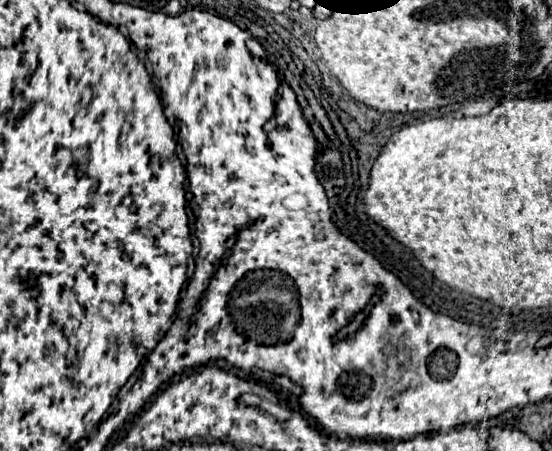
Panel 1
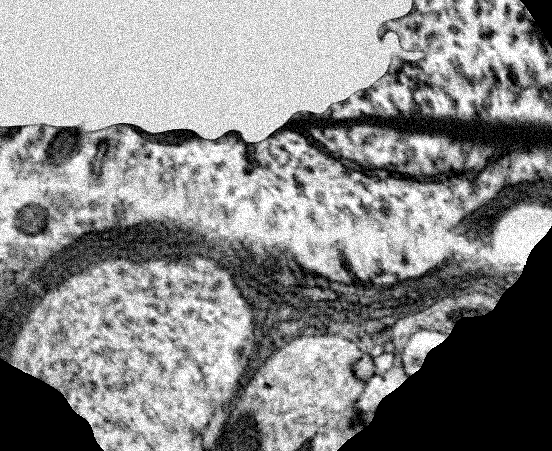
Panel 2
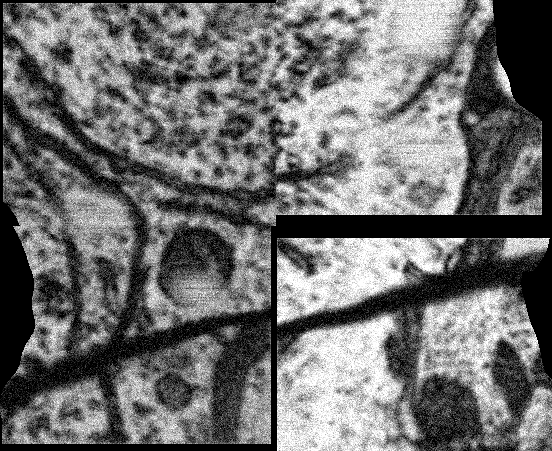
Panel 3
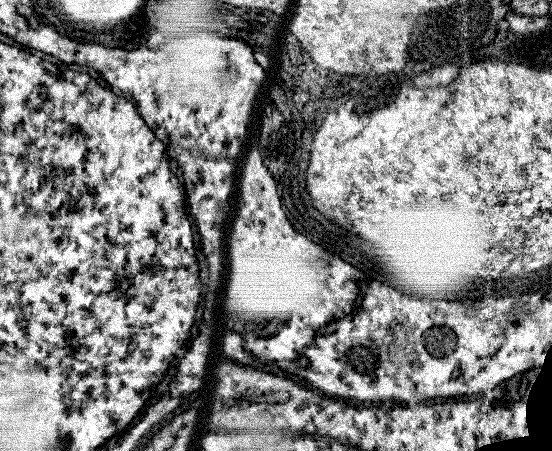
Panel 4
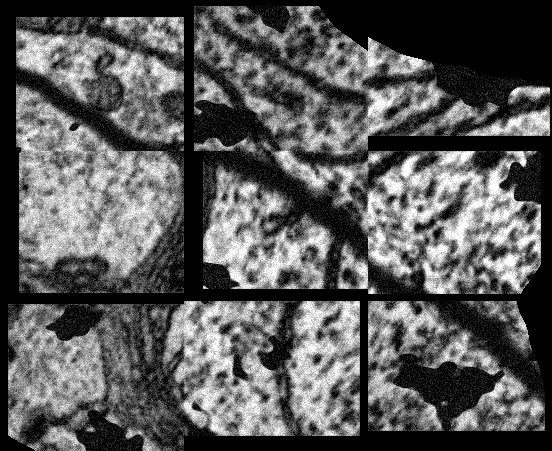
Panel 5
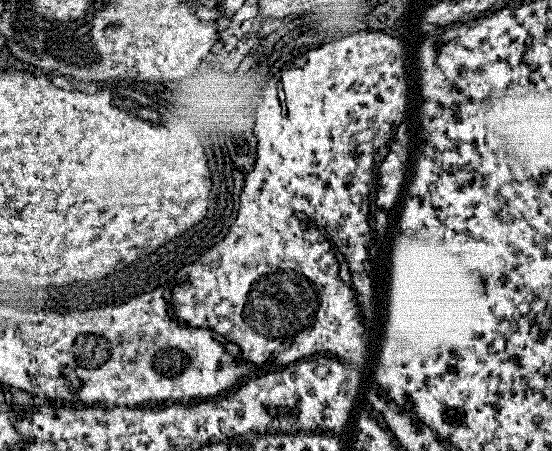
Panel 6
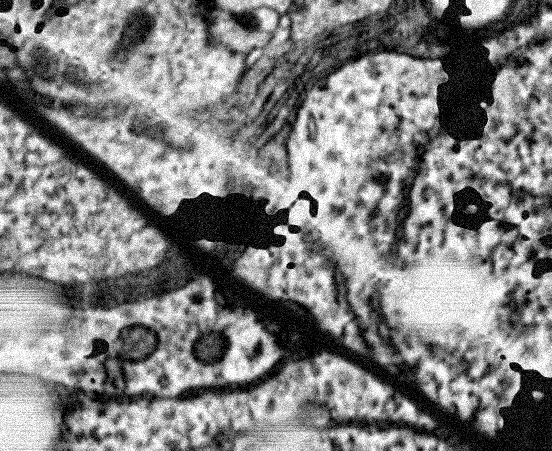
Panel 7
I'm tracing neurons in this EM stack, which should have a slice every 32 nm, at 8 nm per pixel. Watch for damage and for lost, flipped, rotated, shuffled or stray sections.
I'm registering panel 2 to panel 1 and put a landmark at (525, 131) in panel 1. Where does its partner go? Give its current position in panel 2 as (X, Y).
(161, 448)

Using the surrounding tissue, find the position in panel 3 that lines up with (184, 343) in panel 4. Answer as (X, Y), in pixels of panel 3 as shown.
(176, 176)

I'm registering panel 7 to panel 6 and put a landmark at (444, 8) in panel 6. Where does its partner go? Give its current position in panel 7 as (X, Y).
(520, 29)

